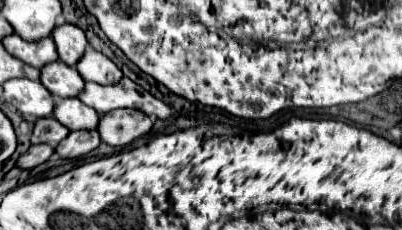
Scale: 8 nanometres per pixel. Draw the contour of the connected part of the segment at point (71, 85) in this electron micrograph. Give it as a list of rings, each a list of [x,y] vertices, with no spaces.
[[[56,60],[52,64],[46,64],[42,68],[42,78],[40,80],[56,98],[68,98],[68,96],[76,98],[84,88],[84,80],[78,74],[78,70],[66,66],[60,60]]]

